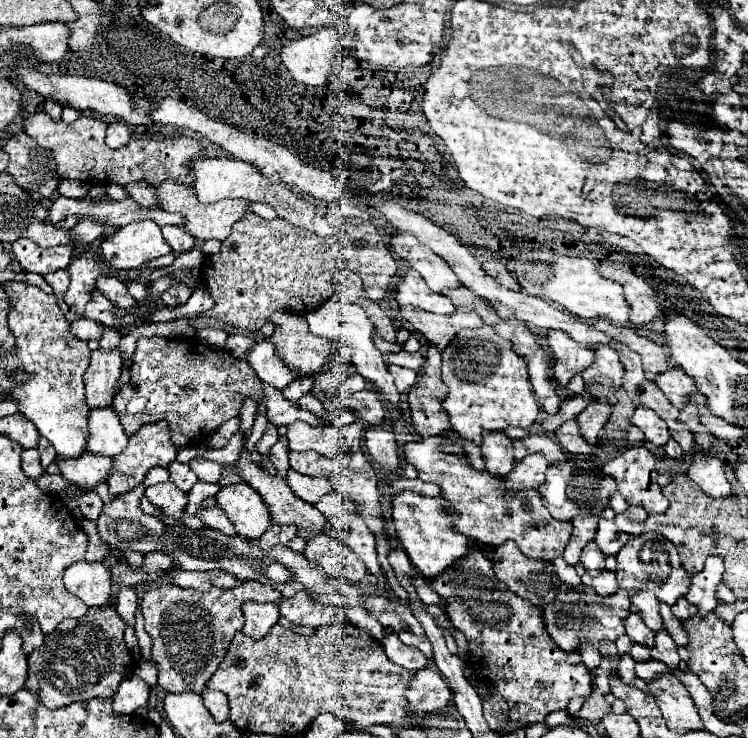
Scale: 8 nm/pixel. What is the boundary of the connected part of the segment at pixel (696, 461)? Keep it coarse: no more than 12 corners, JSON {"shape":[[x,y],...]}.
{"shape":[[694,453],[686,475],[710,497],[728,497],[724,461]]}

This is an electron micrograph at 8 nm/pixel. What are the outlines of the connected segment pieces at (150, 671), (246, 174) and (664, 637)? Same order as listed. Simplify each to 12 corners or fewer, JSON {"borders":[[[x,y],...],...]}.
{"borders":[[[144,659],[136,673],[150,685],[156,687],[158,669]],[[240,159],[190,163],[200,203],[262,201],[308,229],[310,201]],[[666,629],[656,633],[652,659],[676,669],[678,649]]]}

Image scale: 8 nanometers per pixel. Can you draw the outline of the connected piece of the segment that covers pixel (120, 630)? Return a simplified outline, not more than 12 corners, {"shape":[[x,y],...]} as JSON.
{"shape":[[110,606],[58,623],[28,655],[48,709],[112,697],[134,673]]}

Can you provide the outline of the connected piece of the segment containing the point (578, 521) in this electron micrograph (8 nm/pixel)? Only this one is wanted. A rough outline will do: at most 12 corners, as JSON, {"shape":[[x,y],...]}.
{"shape":[[574,519],[574,531],[564,555],[578,563],[582,549],[596,535],[598,519]]}

